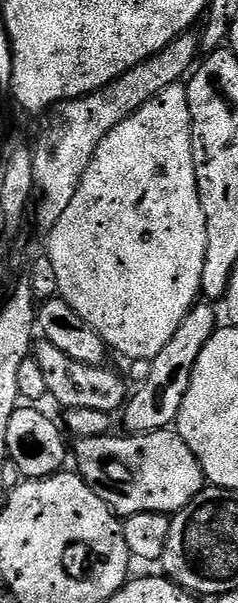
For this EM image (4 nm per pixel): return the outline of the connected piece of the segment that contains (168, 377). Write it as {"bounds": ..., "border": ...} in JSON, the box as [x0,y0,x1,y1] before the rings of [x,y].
{"bounds":[123,301,219,435],"border":[[[198,301],[183,317],[179,329],[175,329],[175,337],[159,349],[151,365],[151,374],[147,381],[138,386],[128,396],[123,408],[125,415],[124,430],[129,433],[146,435],[152,431],[164,431],[172,428],[179,417],[179,409],[183,405],[183,397],[187,397],[187,385],[191,385],[191,373],[195,369],[195,361],[199,361],[199,353],[203,353],[203,345],[211,341],[211,337],[219,329],[217,311],[212,302]]]}

